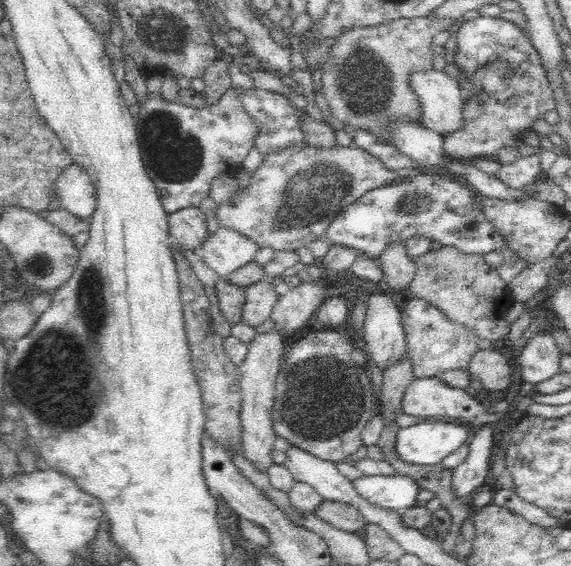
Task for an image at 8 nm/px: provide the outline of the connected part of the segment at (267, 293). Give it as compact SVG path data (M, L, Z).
M263 280L245 289L245 302L241 321L251 327L265 323L278 301L278 294L270 280Z

